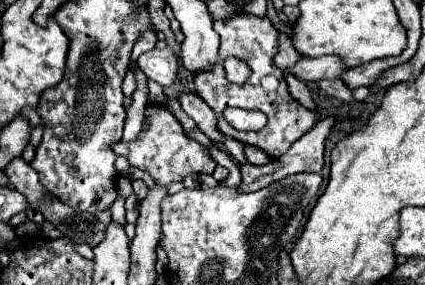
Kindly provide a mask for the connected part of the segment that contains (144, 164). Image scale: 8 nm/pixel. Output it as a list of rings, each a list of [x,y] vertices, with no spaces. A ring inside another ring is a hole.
[[[146,107],[146,117],[150,119],[150,129],[142,131],[136,141],[132,143],[116,143],[112,149],[116,155],[124,155],[132,167],[138,167],[142,171],[148,171],[154,181],[162,185],[170,185],[174,181],[184,181],[186,175],[192,173],[212,173],[216,167],[214,157],[210,155],[210,149],[200,145],[198,141],[190,139],[180,121],[166,109],[166,107]]]

